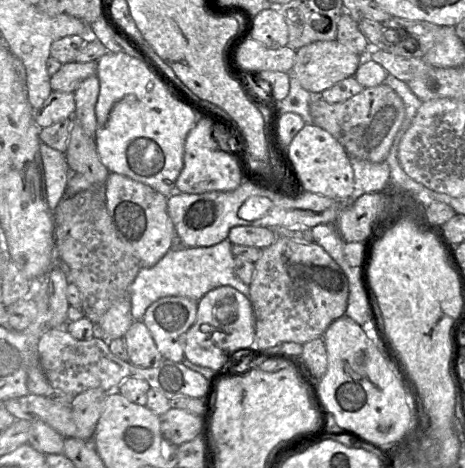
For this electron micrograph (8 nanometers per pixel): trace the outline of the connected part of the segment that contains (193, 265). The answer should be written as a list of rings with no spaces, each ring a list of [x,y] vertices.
[[[228,238],[209,247],[174,246],[154,266],[142,267],[128,287],[134,321],[142,320],[147,308],[163,297],[181,296],[199,301],[206,293],[219,286],[231,286],[250,299],[249,285],[234,273],[231,246]]]

